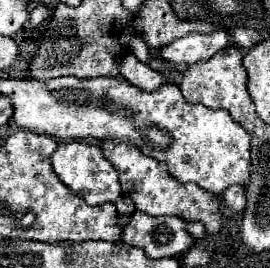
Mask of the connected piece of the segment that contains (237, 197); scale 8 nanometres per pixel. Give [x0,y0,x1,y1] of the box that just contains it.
[221,184,245,212]

